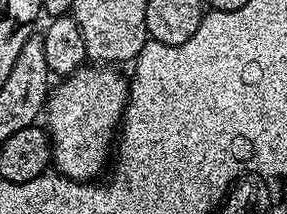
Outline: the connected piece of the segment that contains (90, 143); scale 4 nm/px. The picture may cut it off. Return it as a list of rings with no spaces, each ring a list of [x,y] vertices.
[[[82,66],[50,91],[43,120],[49,133],[51,164],[61,175],[93,182],[106,171],[119,135],[121,117],[129,103],[129,80],[117,72],[120,71],[113,66]]]

